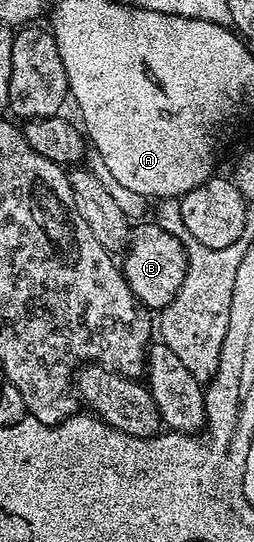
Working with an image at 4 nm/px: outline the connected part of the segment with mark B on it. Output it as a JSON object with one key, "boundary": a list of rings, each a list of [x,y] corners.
{"boundary":[[[155,221],[145,223],[132,232],[124,252],[123,274],[131,293],[149,308],[150,312],[160,313],[179,293],[183,285],[185,270],[188,267],[188,257],[185,247],[179,238],[172,236]]]}

